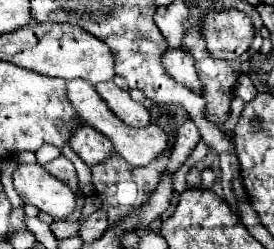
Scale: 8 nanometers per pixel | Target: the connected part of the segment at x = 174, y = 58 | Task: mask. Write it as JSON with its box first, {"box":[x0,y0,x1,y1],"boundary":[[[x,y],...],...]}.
{"box":[162,47,202,93],"boundary":[[[168,47],[162,55],[162,67],[174,81],[182,83],[184,87],[192,89],[194,93],[202,93],[202,87],[200,87],[196,69],[194,69],[194,57],[186,49]]]}

